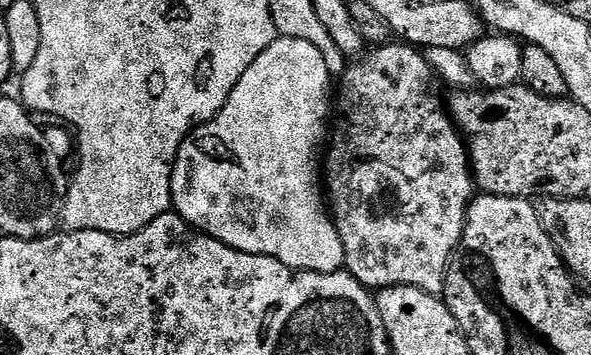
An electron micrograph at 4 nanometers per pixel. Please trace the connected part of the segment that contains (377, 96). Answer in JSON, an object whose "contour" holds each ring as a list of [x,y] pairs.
{"contour":[[[396,42],[400,44],[380,44],[377,48],[372,48],[363,53],[359,58],[353,59],[351,64],[352,69],[344,76],[344,85],[339,85],[338,88],[338,112],[340,108],[340,121],[335,121],[334,131],[330,136],[330,143],[326,148],[326,192],[330,197],[330,211],[336,221],[336,229],[340,231],[340,237],[344,243],[344,262],[347,271],[352,273],[355,280],[360,281],[361,284],[367,286],[372,290],[379,290],[382,288],[397,288],[398,286],[410,286],[411,288],[421,288],[424,292],[430,292],[433,294],[443,293],[444,288],[444,275],[448,272],[448,263],[452,260],[452,255],[456,252],[456,247],[459,249],[461,247],[462,241],[464,239],[464,234],[466,231],[466,221],[470,216],[470,201],[473,199],[474,191],[472,192],[472,178],[468,174],[468,148],[464,145],[465,137],[462,135],[461,129],[457,127],[454,123],[453,117],[449,115],[447,111],[444,112],[440,109],[440,104],[438,101],[432,97],[432,88],[428,83],[432,80],[432,68],[428,65],[428,60],[423,56],[425,53],[421,51],[419,47],[413,46],[408,42]]]}

